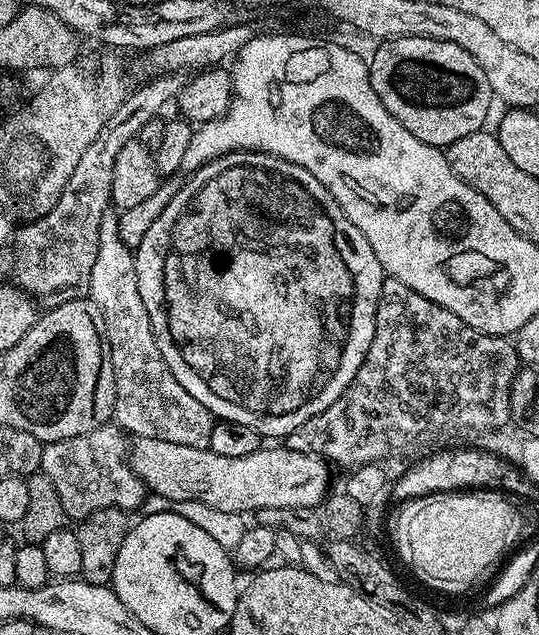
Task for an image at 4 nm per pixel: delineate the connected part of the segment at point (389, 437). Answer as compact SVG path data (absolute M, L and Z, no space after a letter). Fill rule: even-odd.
M389 278L383 279L382 293L376 306L376 330L372 334L372 346L368 346L368 354L364 358L360 370L356 370L352 382L346 387L340 399L332 402L332 406L328 406L320 414L308 418L308 422L296 426L296 430L292 430L289 436L285 437L285 447L297 452L310 452L314 456L321 456L331 465L339 464L340 467L346 468L345 470L353 470L361 464L377 464L385 461L385 456L390 456L393 452L404 451L413 440L418 440L421 436L428 435L429 432L493 433L497 430L496 428L502 428L505 424L511 423L510 387L512 386L512 378L518 373L519 367L520 361L518 352L514 348L513 339L484 334L480 330L468 326L468 322L464 322L456 314L452 314L452 310L424 298L424 294L416 294L416 290L404 286L404 282Z

